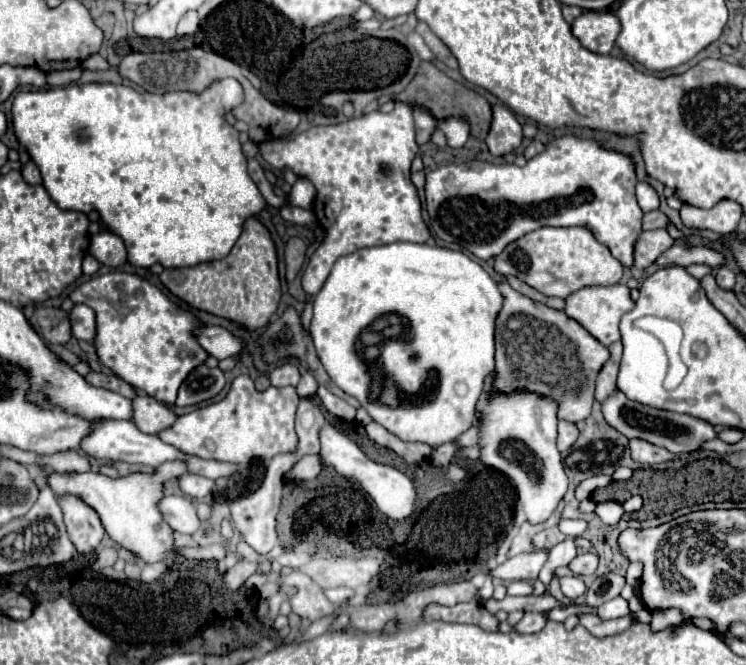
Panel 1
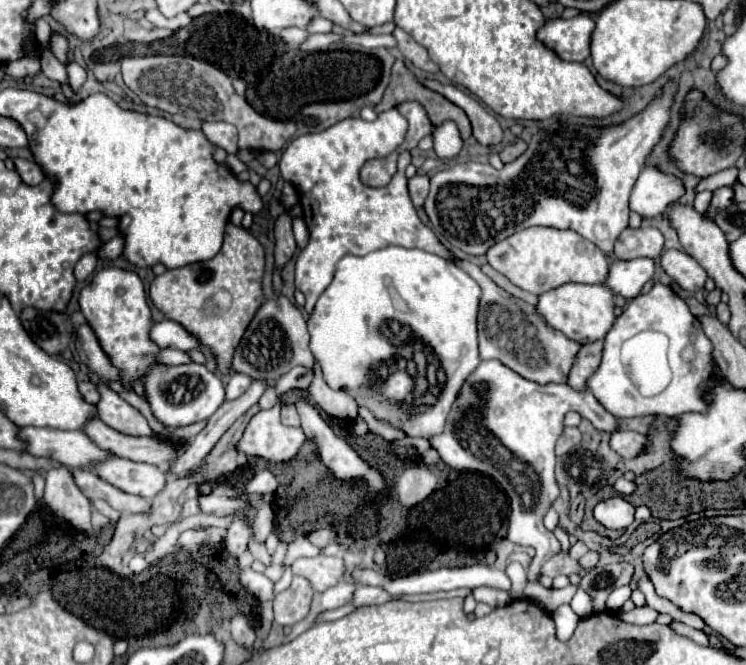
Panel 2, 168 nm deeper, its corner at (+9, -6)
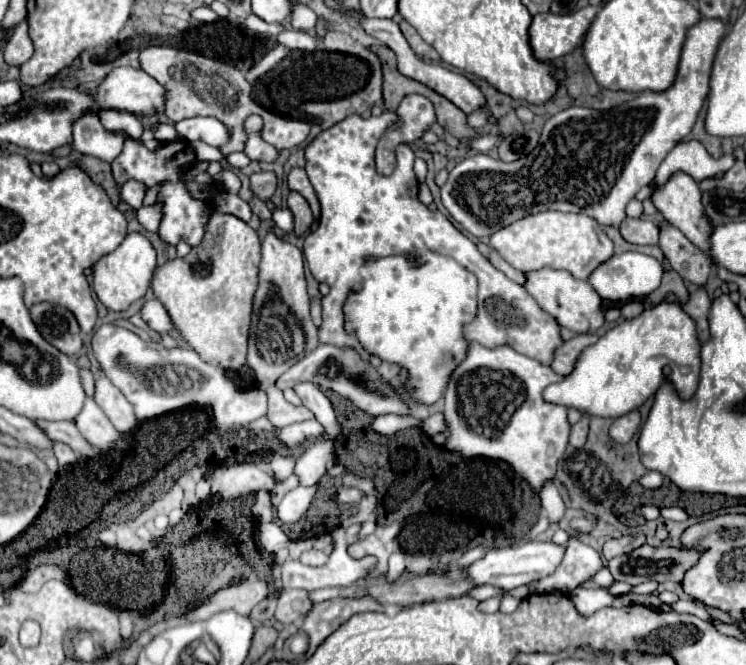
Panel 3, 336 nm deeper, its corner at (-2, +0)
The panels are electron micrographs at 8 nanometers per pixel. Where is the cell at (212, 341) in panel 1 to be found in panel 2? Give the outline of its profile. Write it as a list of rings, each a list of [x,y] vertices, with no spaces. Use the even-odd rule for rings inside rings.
[[[164,320],[164,322],[154,322],[150,330],[150,338],[160,346],[160,348],[178,348],[184,352],[200,348],[200,340],[192,336],[182,324],[174,320]]]

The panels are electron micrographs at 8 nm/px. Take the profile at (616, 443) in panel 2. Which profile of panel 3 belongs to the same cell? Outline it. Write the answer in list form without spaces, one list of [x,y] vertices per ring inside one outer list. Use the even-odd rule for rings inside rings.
[[[637,410],[625,414],[625,416],[619,416],[613,420],[611,428],[609,428],[609,436],[613,438],[613,442],[619,442],[619,444],[627,444],[633,434],[637,432],[639,428],[639,422],[641,422],[641,416]]]

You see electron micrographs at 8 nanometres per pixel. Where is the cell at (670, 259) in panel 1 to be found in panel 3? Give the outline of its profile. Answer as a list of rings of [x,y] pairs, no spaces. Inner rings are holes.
[[[623,252],[623,254],[613,254],[607,262],[597,266],[587,282],[593,286],[593,290],[609,302],[627,302],[631,298],[645,298],[653,290],[659,288],[663,276],[663,268],[659,260],[653,256],[645,256],[641,252]]]

